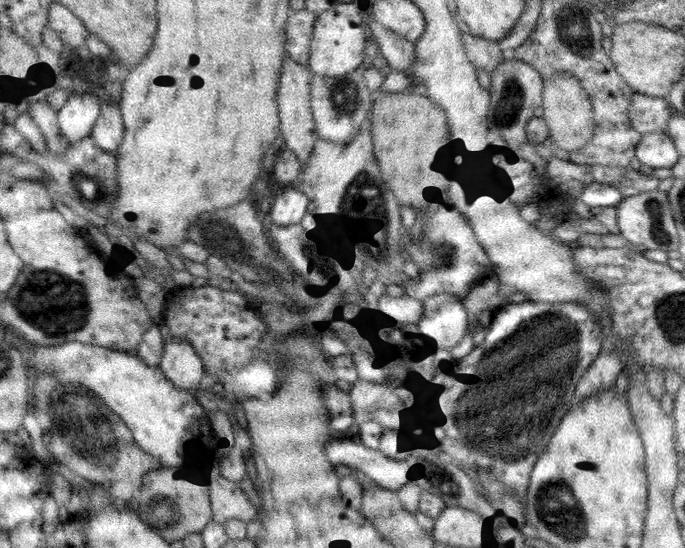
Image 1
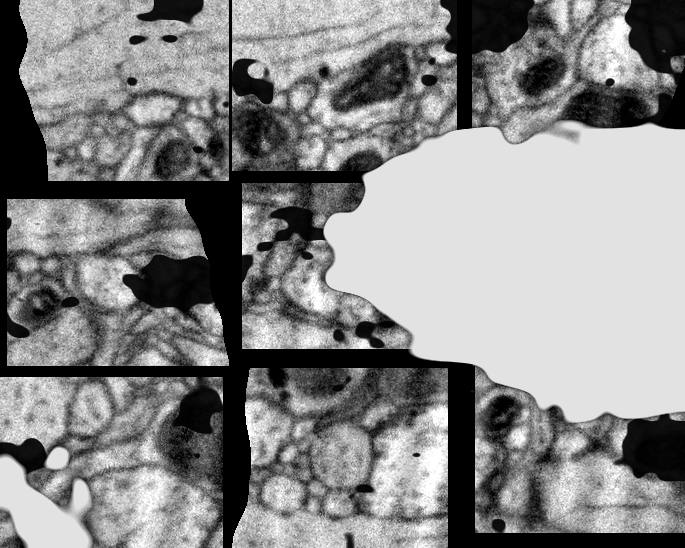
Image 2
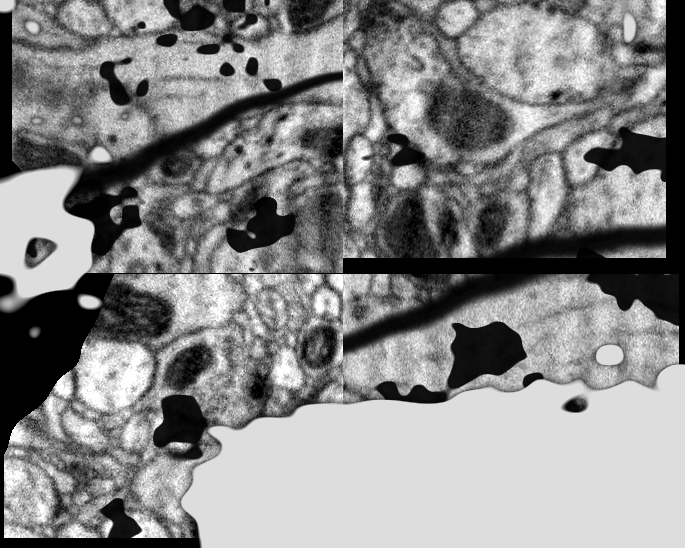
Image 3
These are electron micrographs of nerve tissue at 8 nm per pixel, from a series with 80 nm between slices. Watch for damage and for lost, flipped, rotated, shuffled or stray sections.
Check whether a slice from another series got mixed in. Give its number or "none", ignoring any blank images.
none

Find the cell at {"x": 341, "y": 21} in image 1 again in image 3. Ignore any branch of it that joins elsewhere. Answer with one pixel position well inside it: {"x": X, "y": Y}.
{"x": 135, "y": 8}

